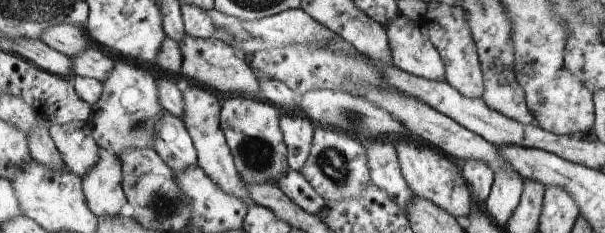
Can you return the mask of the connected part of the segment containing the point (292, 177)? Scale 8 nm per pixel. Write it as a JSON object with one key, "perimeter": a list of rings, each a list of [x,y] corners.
{"perimeter":[[[289,169],[279,177],[277,186],[295,202],[312,215],[320,215],[325,208],[326,201],[313,185],[304,177],[301,171]]]}

